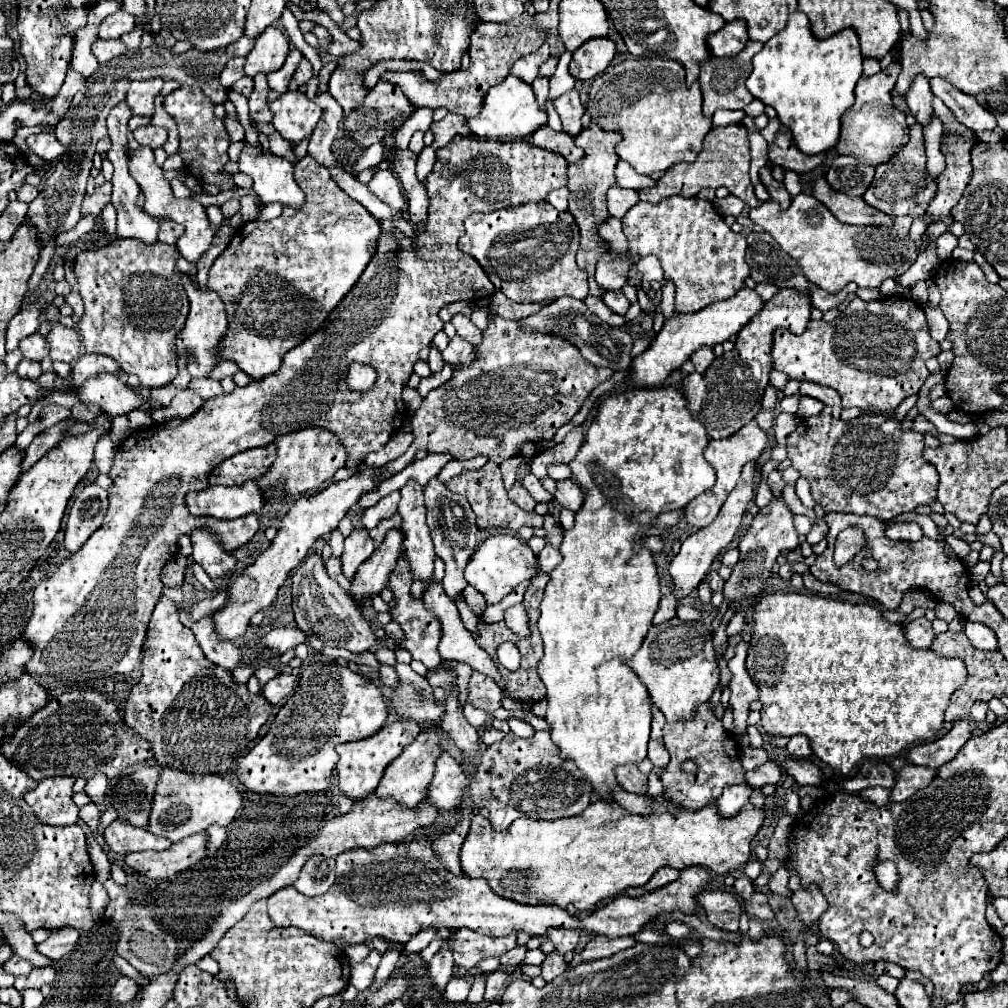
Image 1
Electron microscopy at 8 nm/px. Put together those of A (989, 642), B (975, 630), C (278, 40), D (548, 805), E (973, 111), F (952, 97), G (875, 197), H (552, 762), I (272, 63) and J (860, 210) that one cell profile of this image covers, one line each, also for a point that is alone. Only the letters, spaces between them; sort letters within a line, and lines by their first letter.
A B
C I
D H
E F
G
J

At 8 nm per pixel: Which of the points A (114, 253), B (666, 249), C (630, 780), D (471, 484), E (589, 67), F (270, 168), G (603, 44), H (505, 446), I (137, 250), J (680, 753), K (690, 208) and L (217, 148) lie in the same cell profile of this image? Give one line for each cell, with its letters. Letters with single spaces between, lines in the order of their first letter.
A I
B K
C
D
E G
F
H
J
L

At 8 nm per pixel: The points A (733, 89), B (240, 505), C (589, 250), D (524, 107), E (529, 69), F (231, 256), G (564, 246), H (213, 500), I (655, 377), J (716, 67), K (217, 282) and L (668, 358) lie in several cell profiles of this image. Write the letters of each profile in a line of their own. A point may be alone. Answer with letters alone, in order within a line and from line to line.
A J
B H
C
D
E
F K
G
I L

